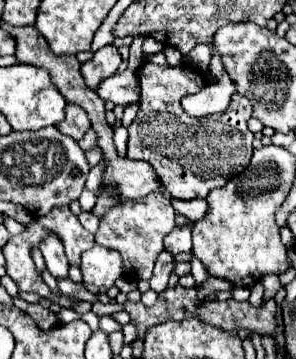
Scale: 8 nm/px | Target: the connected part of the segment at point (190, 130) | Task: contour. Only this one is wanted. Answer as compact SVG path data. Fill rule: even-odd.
M147 60L137 70L137 78L141 86L141 110L129 126L127 158L145 160L159 170L169 196L181 200L205 198L209 190L225 186L231 176L237 176L249 166L253 152L253 132L247 128L247 120L251 118L249 98L233 94L231 104L223 112L223 120L221 114L213 114L213 128L209 128L211 118L197 120L181 108L185 94L193 94L205 86L191 66L157 66Z

